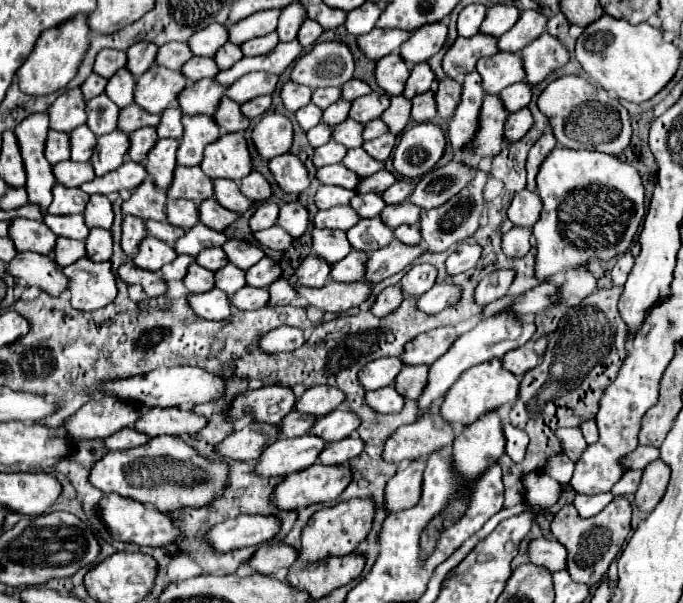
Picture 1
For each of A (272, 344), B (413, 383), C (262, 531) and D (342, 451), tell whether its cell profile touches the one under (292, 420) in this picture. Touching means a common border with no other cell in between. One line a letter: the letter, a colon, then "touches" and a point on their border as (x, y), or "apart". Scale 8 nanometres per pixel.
A: apart
B: apart
C: apart
D: apart

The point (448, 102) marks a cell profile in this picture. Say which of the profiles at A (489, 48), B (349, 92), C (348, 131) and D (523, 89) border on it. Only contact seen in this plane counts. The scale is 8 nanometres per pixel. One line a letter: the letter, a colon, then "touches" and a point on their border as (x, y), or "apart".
A: touches (452, 78)
B: apart
C: apart
D: apart

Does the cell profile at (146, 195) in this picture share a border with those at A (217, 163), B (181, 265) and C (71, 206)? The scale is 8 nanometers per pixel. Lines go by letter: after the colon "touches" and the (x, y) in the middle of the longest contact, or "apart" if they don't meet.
A: apart
B: apart
C: apart

